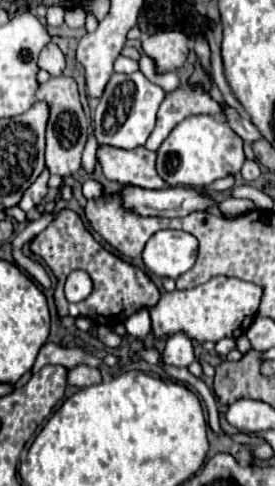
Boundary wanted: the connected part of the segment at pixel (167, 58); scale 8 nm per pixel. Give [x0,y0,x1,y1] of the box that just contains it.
[141,30,189,72]

